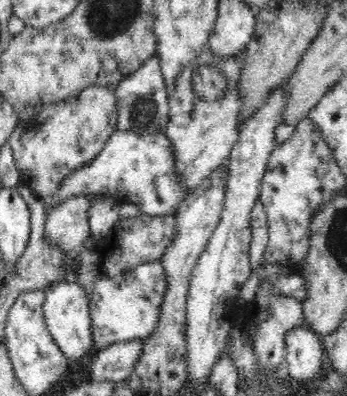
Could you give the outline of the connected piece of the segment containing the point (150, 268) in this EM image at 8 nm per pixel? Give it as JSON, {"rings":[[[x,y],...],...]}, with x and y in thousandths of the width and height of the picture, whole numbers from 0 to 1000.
{"rings":[[[455,657],[409,664],[346,702],[294,699],[280,710],[256,747],[262,854],[277,881],[424,854],[452,818],[458,775],[478,730],[476,684]]]}

